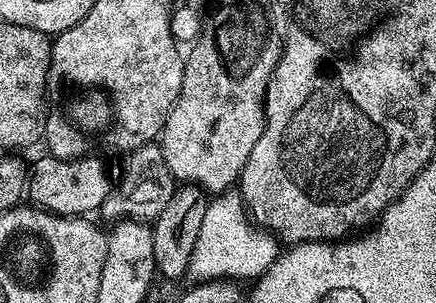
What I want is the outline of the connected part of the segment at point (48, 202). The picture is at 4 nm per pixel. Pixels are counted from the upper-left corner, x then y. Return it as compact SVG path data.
M45 155L34 166L28 169L29 204L57 217L80 217L90 212L101 210L102 203L112 188L112 177L106 174L102 166L103 158L79 156L65 161L53 155Z

